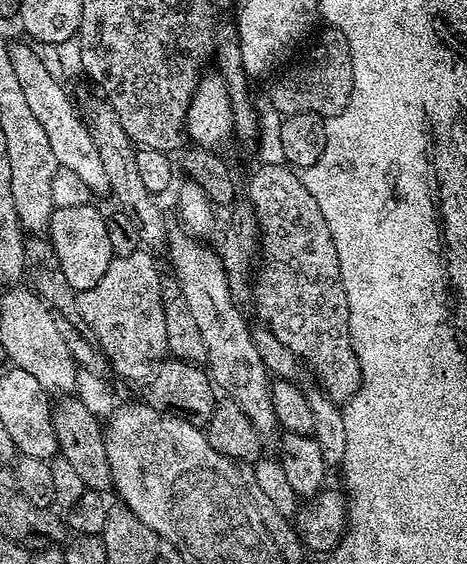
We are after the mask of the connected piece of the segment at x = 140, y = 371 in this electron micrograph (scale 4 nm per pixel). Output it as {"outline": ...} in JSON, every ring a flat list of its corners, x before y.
{"outline":[[141,250,129,256,117,256,106,266,106,274,90,290,77,295,78,310,90,330,90,336,107,358,113,373,125,376,128,380,147,381,154,369,169,355,166,342,166,313,162,310,162,273,156,269,153,253]]}

